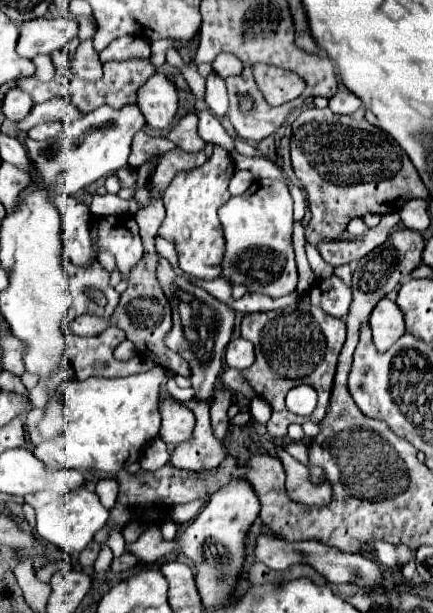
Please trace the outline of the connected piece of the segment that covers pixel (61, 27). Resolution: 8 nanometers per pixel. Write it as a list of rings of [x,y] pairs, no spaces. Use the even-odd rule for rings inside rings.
[[[74,18],[56,20],[30,20],[20,26],[18,54],[24,58],[34,58],[38,54],[52,54],[54,50],[66,46],[78,34],[78,22]]]

